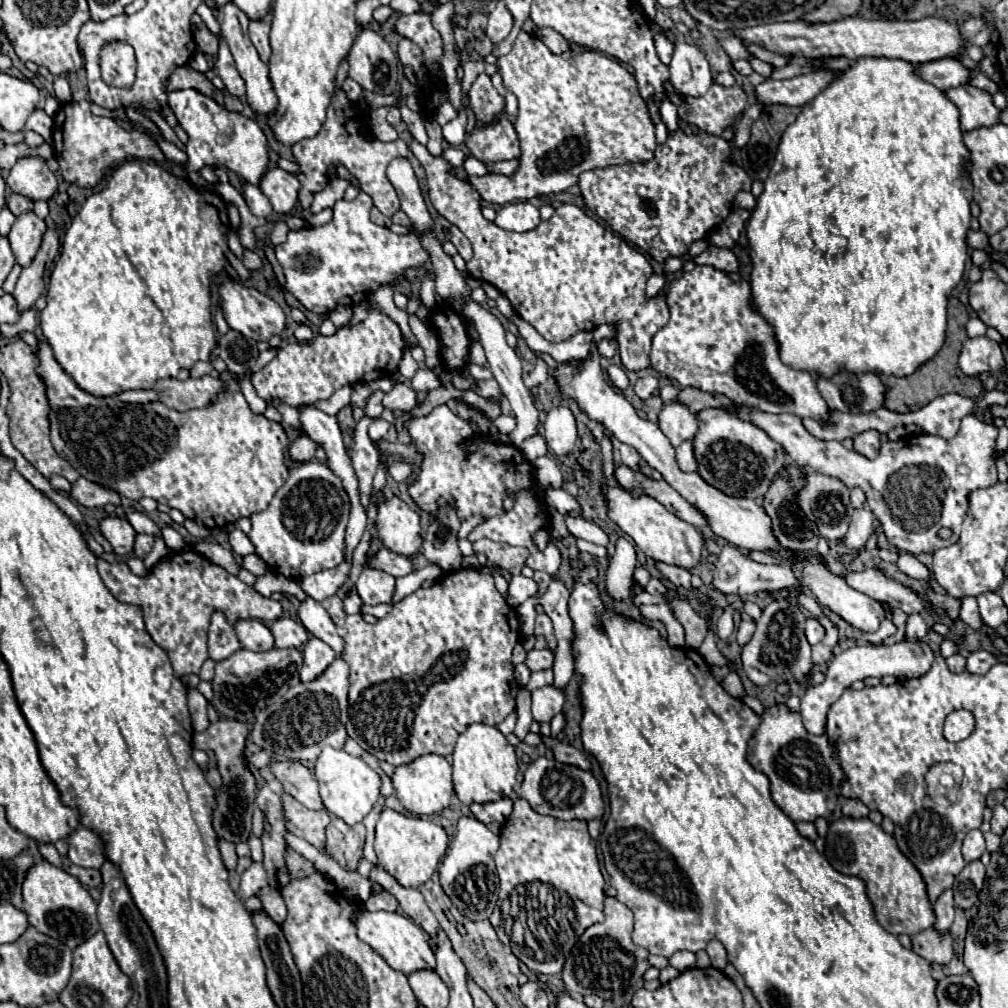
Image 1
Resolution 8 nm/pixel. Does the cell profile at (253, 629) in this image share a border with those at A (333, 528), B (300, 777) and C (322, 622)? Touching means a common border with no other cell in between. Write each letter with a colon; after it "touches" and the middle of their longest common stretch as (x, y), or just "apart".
A: apart
B: apart
C: apart

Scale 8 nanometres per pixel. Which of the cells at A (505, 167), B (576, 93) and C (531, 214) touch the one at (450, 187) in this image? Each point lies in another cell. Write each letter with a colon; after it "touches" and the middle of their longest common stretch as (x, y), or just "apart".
A: apart
B: touches (468, 183)
C: touches (514, 230)

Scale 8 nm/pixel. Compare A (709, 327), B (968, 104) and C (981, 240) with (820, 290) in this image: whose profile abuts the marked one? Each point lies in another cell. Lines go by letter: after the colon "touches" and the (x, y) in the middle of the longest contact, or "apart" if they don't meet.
A: touches (773, 332)
B: touches (957, 110)
C: touches (966, 238)

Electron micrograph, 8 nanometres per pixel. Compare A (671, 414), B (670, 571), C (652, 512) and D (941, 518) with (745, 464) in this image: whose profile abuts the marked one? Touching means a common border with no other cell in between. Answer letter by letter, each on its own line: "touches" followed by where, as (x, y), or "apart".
A: touches (698, 426)
B: apart
C: apart
D: touches (761, 430)

